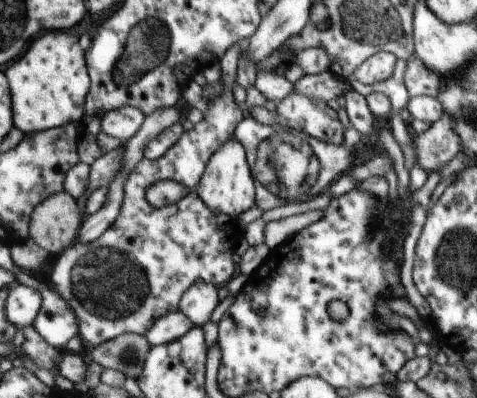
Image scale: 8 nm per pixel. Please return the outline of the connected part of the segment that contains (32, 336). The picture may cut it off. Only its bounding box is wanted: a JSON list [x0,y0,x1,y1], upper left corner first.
[21,325,63,372]

